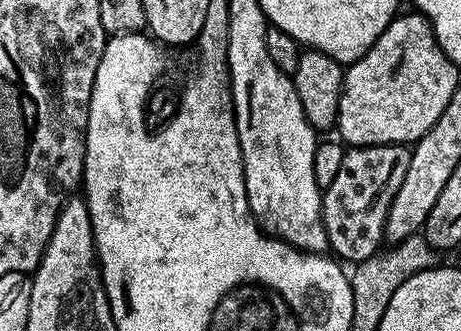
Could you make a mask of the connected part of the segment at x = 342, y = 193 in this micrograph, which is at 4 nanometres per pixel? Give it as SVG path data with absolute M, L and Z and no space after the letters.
M403 144L344 149L341 169L333 184L326 186L321 194L327 245L336 259L358 264L380 253L379 244L385 240L383 225L389 216L393 196L397 196L397 188L401 188L401 180L405 180L410 159L411 150Z

